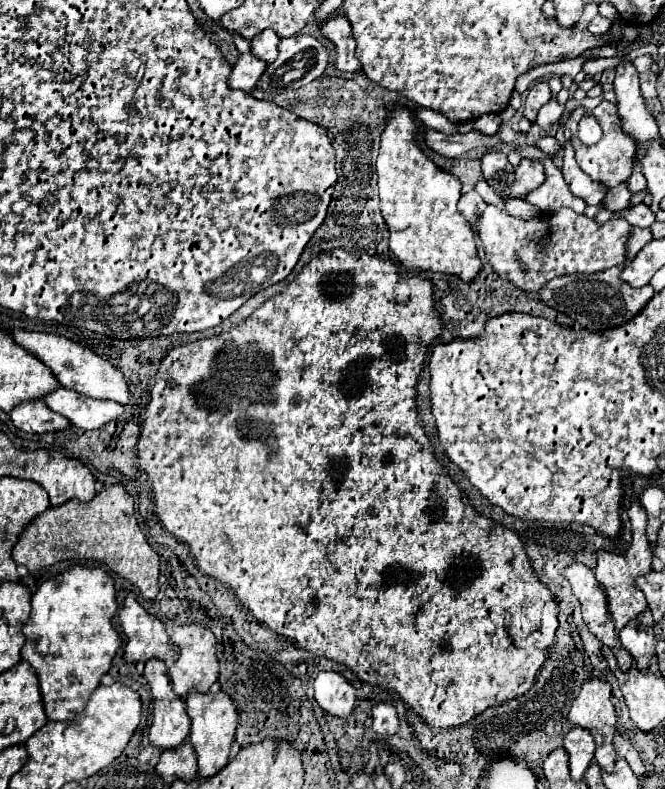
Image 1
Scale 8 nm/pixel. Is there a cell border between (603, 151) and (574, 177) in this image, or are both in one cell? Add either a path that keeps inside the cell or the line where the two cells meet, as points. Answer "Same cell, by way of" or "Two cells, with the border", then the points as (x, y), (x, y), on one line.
Two cells, with the border (571, 141), (579, 167), (593, 181), (602, 183), (608, 188)

